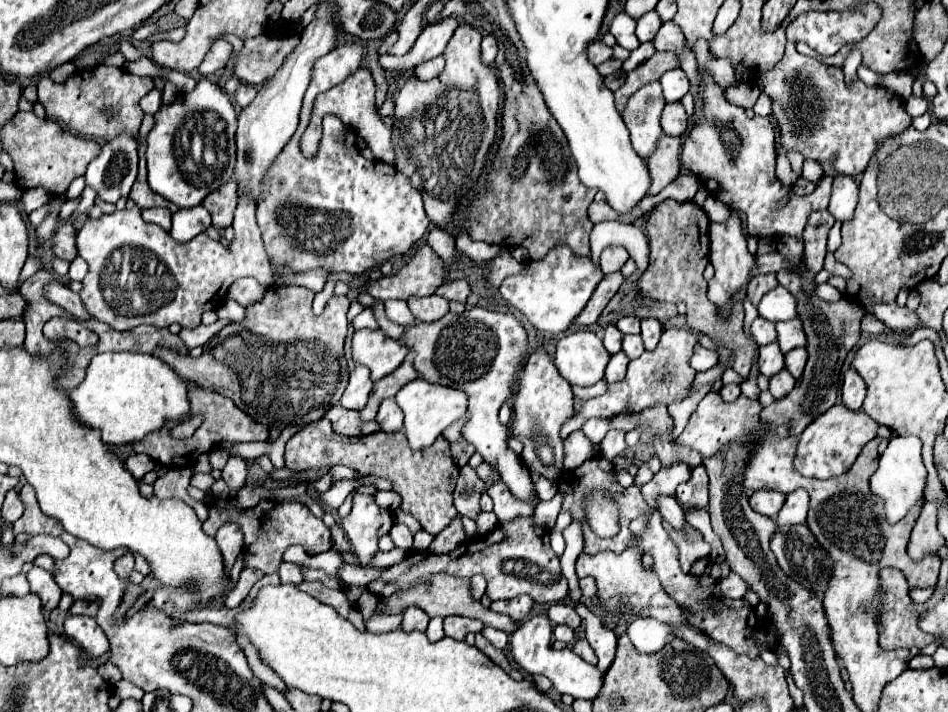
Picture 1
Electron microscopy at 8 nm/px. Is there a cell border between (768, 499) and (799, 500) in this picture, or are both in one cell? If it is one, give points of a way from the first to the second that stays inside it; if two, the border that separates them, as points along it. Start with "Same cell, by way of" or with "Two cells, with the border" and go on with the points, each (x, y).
Two cells, with the border (775, 519), (777, 517), (777, 514), (779, 513), (779, 510), (781, 510), (783, 504), (785, 503), (786, 495)

